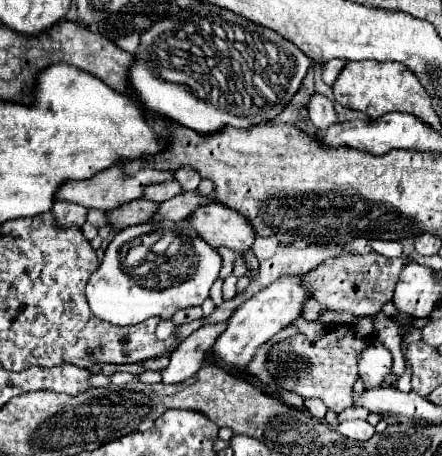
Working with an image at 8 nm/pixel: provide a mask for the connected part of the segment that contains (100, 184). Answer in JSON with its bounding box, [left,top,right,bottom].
[55,161,173,209]

